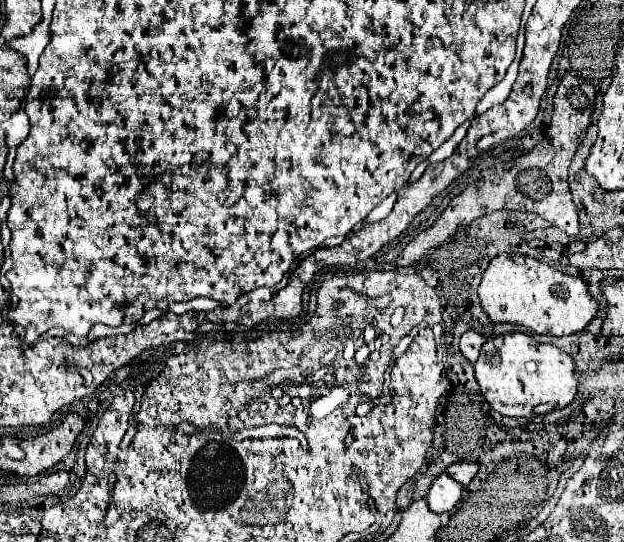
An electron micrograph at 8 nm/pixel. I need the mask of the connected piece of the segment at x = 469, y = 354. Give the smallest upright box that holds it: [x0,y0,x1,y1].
[460,329,484,363]

